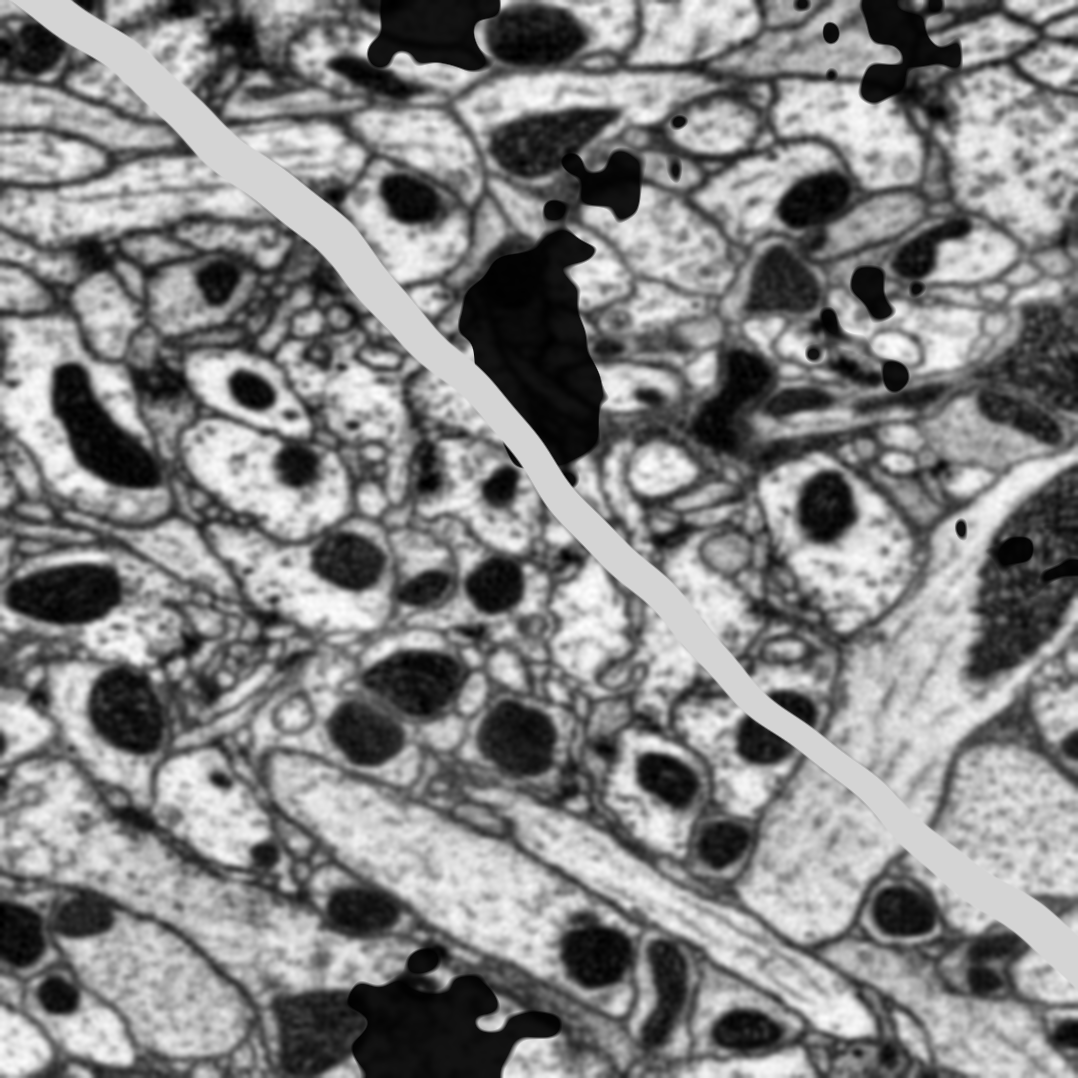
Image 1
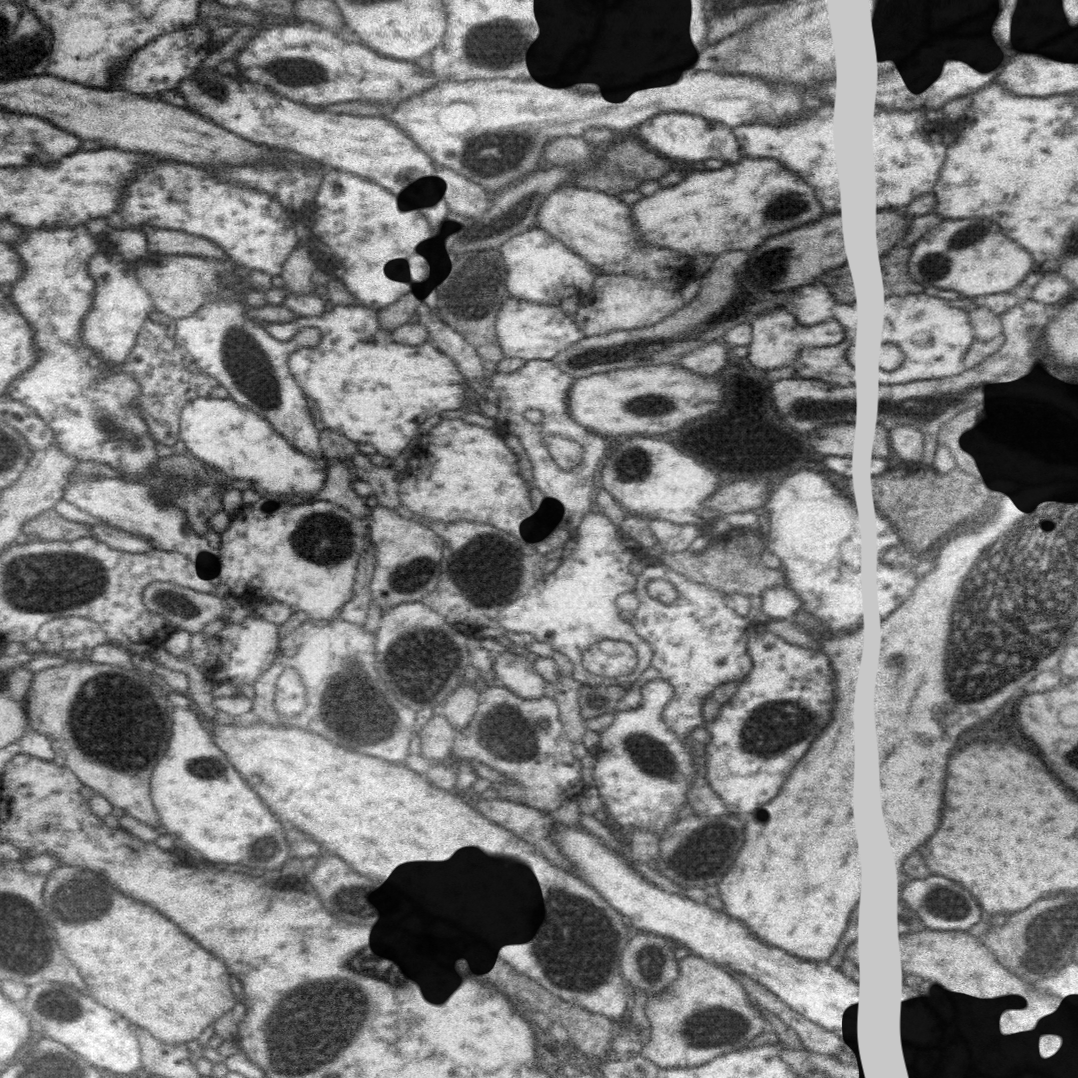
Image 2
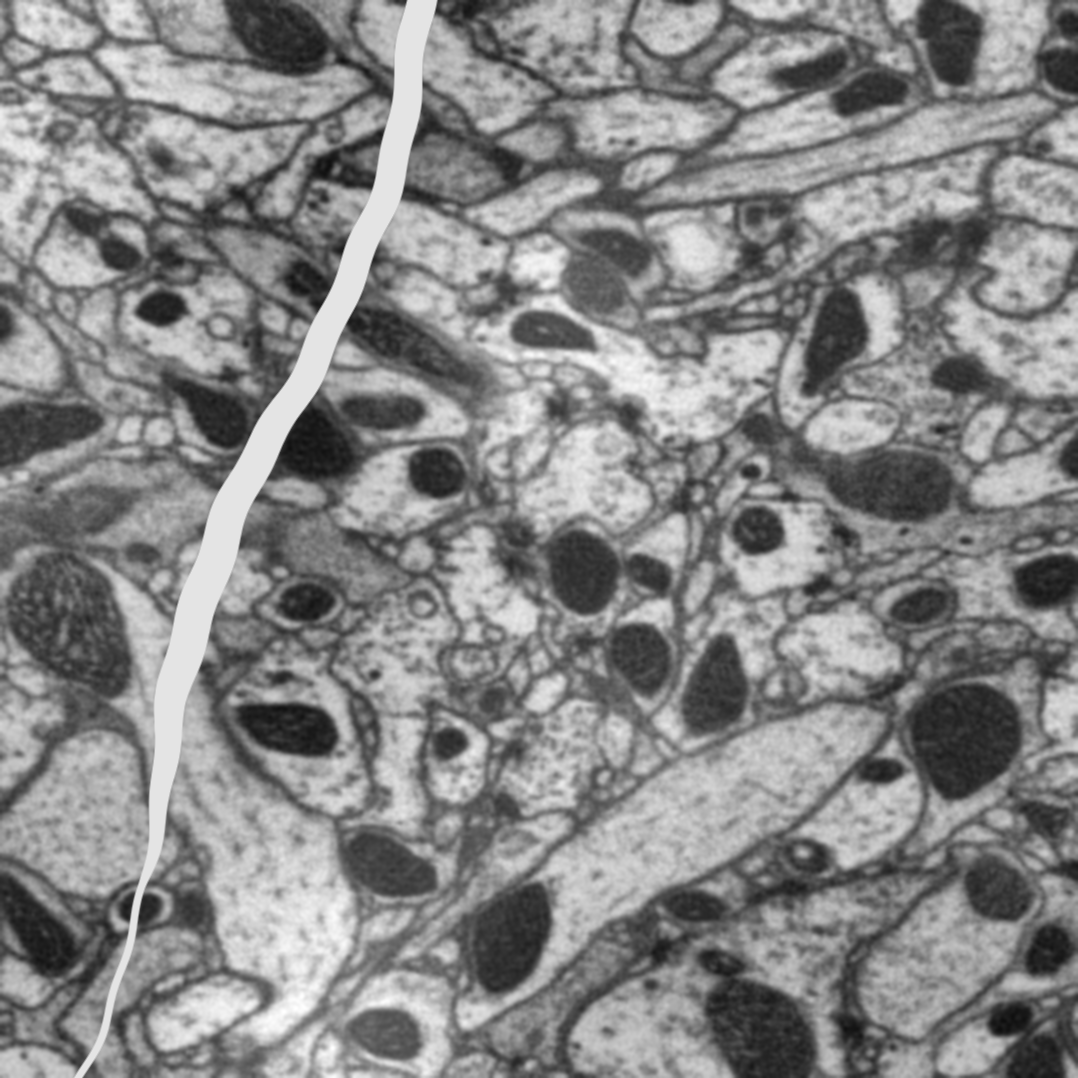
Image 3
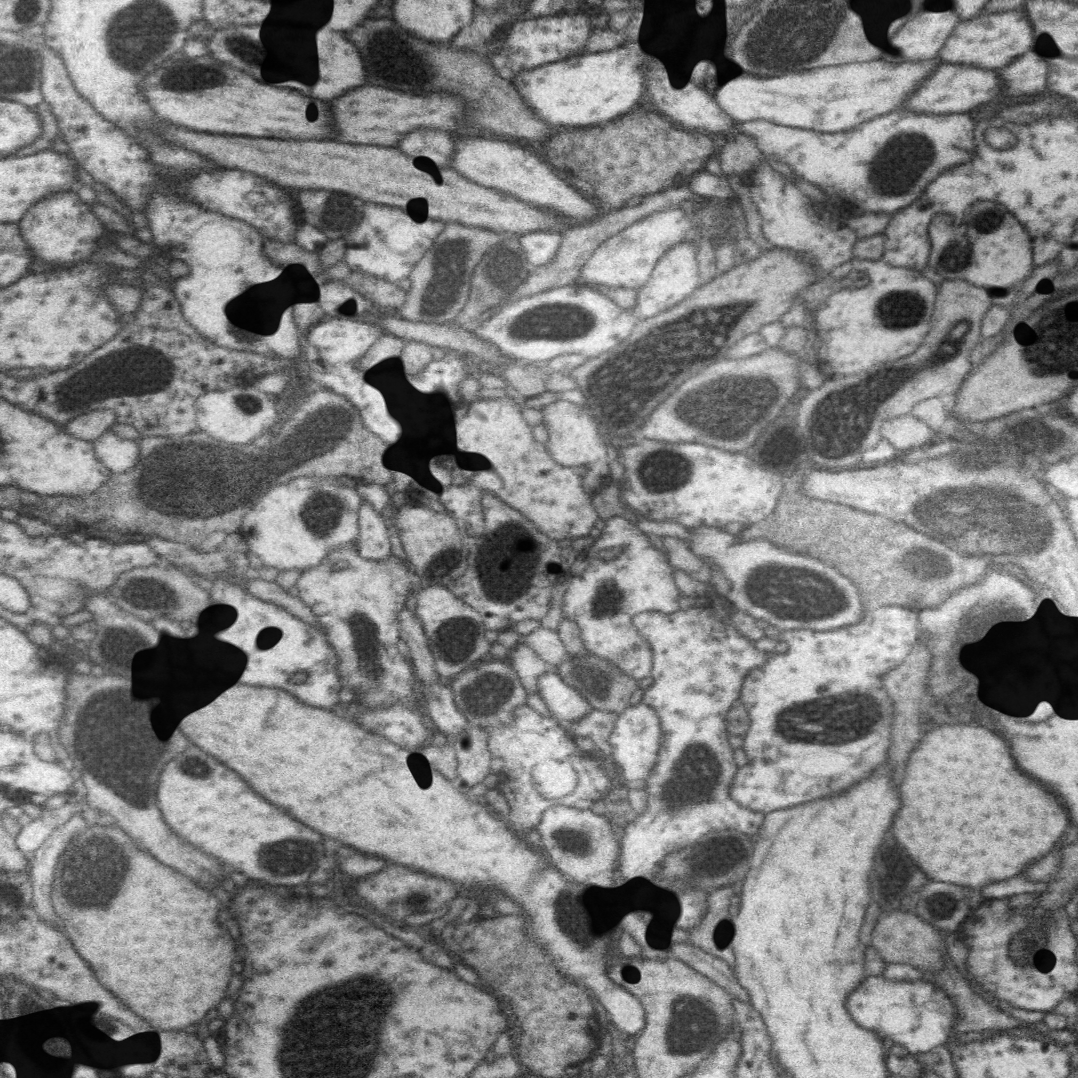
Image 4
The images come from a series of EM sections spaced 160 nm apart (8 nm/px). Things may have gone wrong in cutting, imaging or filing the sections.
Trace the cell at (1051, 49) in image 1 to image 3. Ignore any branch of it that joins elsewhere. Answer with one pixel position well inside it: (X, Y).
(70, 75)

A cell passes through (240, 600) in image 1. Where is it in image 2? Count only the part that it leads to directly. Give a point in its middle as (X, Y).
(127, 505)

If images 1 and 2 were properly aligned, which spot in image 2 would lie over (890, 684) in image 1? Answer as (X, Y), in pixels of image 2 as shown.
(890, 693)

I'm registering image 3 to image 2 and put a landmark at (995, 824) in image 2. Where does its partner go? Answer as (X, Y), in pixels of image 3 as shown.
(93, 823)

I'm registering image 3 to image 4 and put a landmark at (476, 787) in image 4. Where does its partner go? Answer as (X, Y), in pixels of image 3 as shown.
(617, 792)

